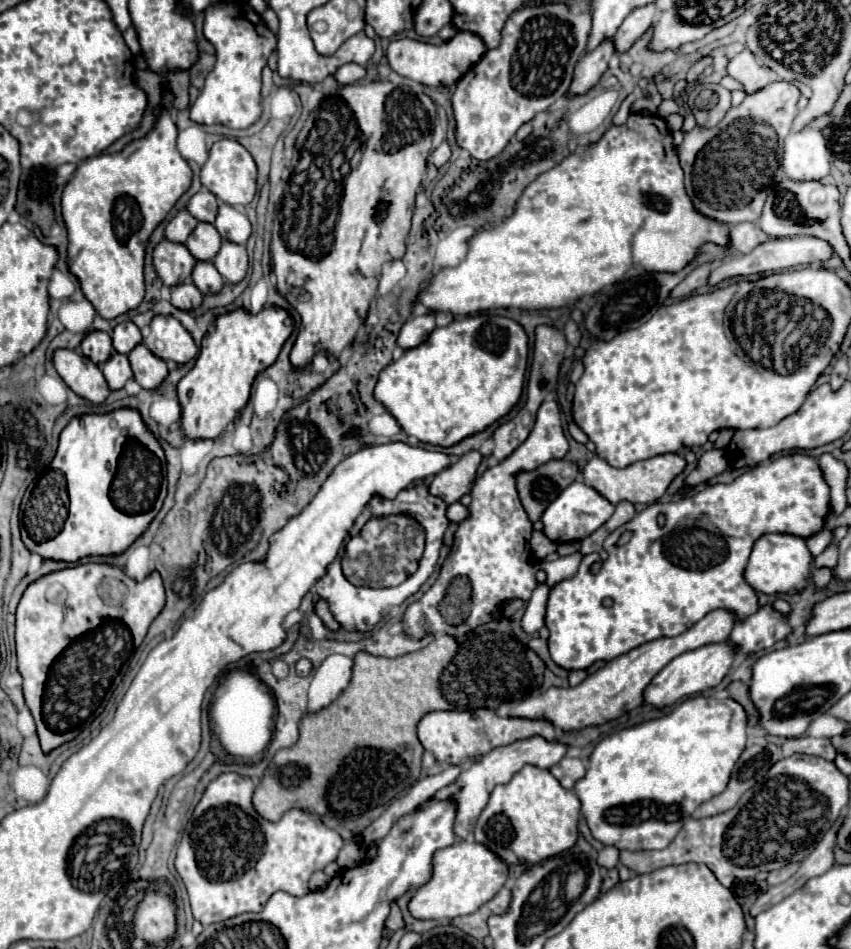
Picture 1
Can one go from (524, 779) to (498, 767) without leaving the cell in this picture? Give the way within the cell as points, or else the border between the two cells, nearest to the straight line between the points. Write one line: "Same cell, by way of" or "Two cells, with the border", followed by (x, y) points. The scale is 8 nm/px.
Two cells, with the border (486, 805), (495, 786), (508, 784), (511, 778), (523, 766), (532, 764), (533, 766), (550, 770)

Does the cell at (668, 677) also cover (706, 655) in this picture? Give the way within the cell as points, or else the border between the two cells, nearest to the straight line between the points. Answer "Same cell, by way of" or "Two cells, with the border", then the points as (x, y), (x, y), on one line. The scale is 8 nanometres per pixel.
Same cell, by way of (685, 665)

